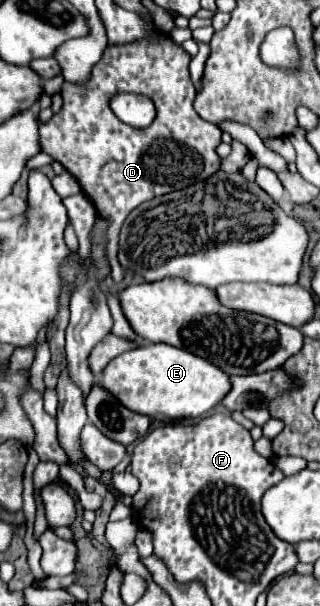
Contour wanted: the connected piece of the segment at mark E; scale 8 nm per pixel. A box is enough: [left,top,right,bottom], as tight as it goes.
[96,344,230,420]

